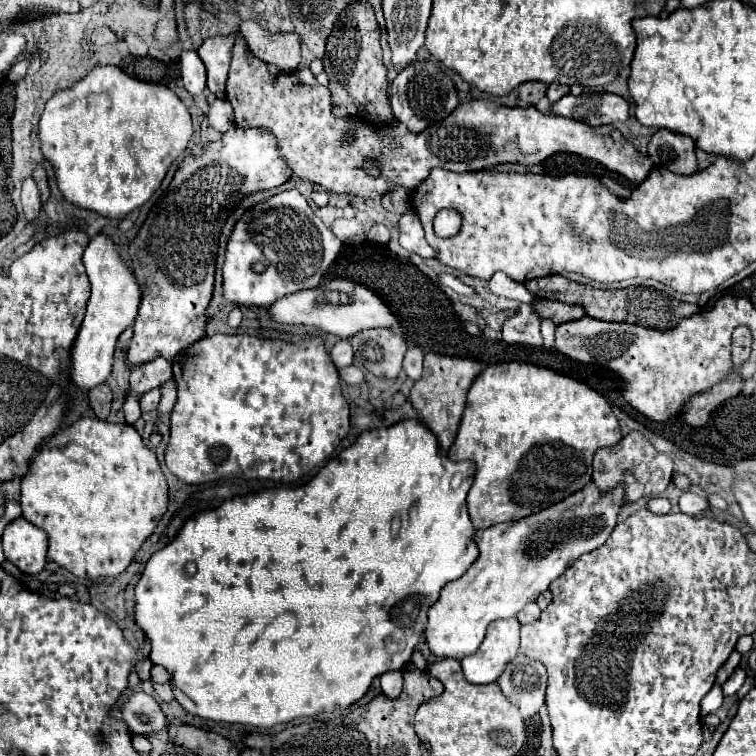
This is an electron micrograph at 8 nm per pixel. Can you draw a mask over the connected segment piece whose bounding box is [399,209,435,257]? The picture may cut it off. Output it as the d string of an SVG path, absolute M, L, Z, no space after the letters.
M411 209L409 213L405 213L399 221L399 243L401 247L405 247L409 253L415 253L419 257L435 257L435 251L431 249L431 245L425 241L423 235L423 227L419 223L417 213Z

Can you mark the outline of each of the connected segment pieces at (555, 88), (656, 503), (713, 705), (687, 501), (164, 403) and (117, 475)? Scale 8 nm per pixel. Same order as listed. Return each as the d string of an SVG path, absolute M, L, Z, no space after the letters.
M551 83L551 85L549 85L549 91L547 91L547 99L549 99L551 103L555 103L555 101L559 101L563 95L567 95L567 93L569 93L569 87L567 87L567 85Z
M653 497L647 501L647 511L655 513L655 515L667 515L669 509L671 509L671 503L665 497Z
M713 685L711 691L701 699L701 715L709 715L709 713L715 713L723 703L723 691L721 691L721 685Z
M685 491L679 499L679 507L685 515L691 515L691 517L697 517L701 513L705 513L711 505L707 501L707 497L703 495L697 495L697 493L691 493L691 491Z
M169 379L161 385L161 403L159 403L159 413L171 413L177 403L177 383L175 379Z
M85 417L63 433L51 437L43 451L31 461L29 473L21 483L21 507L25 519L19 517L7 525L3 533L3 551L5 557L25 575L41 573L49 557L49 561L59 563L77 577L117 577L129 567L135 553L141 549L145 539L155 531L157 523L165 515L167 481L155 453L145 447L141 435L133 425Z

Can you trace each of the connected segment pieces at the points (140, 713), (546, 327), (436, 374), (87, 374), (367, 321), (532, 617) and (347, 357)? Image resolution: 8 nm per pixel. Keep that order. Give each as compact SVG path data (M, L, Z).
M137 691L125 699L121 705L121 717L133 733L141 735L157 733L167 727L167 717L163 715L159 703L143 691Z
M549 319L541 323L541 335L543 335L543 347L551 349L555 345L555 325Z
M427 353L425 363L423 363L423 377L415 381L411 389L411 405L419 413L421 421L425 427L437 437L439 449L443 453L449 451L453 445L453 439L457 435L457 427L461 423L461 415L465 409L465 395L469 391L471 381L475 375L479 375L481 363L473 359L461 359L461 357L447 357L447 355L437 355L437 353Z
M97 235L89 241L83 253L83 265L87 269L87 277L91 283L91 297L87 301L87 313L83 325L71 347L69 375L79 389L93 389L99 383L105 383L107 377L111 375L117 339L135 321L141 303L141 287L133 271L127 269L125 263L121 261L113 241L105 235Z
M331 279L329 283L323 283L315 289L299 291L293 295L287 295L271 305L271 315L279 323L299 323L299 325L313 325L317 329L323 329L327 333L333 333L341 339L351 339L355 333L375 327L387 327L395 329L401 327L399 317L389 309L385 299L371 291L369 287L355 283L351 279Z
M527 603L525 609L521 609L521 611L517 613L517 621L519 621L521 625L527 625L527 623L537 621L539 615L541 615L541 609L537 607L537 603Z
M339 341L339 343L335 343L335 347L331 349L331 359L333 359L333 363L335 363L339 369L351 365L351 363L353 363L351 343L349 343L349 341Z

